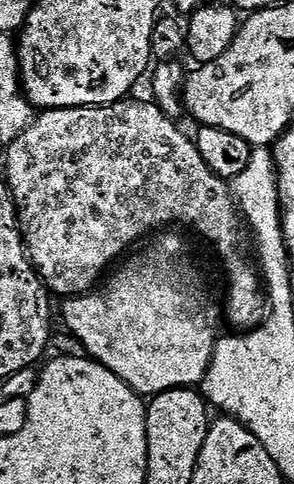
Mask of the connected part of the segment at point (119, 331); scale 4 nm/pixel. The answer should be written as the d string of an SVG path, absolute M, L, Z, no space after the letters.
M161 233L157 237L161 238L149 250L141 254L133 253L123 263L125 266L116 275L113 273L99 288L63 303L64 322L69 332L84 345L83 353L92 361L101 362L141 396L199 387L216 347L216 325L222 322L221 307L208 295L204 278L188 255L187 244L176 234L179 233Z

